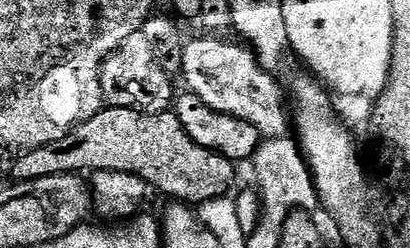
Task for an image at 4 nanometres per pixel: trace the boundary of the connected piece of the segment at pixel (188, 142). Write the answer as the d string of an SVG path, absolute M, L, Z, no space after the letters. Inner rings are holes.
M105 107L88 121L73 127L59 141L18 158L16 166L37 167L36 176L76 173L135 175L181 203L200 205L228 196L237 181L236 164L199 145L178 124L176 112L142 114L131 109Z

